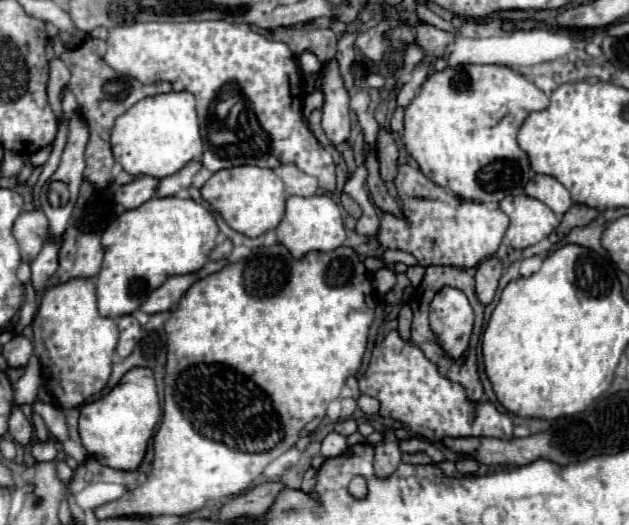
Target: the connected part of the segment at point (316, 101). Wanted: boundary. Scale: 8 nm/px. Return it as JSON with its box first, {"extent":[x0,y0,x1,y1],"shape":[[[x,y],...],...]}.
{"extent":[302,91,322,117],"shape":[[[314,91],[314,93],[304,97],[304,101],[302,101],[302,113],[304,113],[304,117],[308,117],[318,107],[322,107],[322,93],[320,91]]]}

